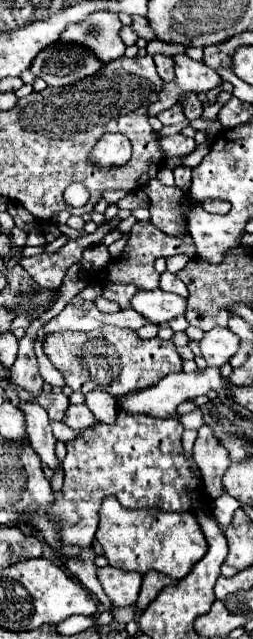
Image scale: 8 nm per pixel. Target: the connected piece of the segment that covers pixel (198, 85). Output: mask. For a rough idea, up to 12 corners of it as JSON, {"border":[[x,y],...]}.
{"border":[[174,55],[176,79],[148,107],[150,115],[170,109],[186,91],[208,93],[220,75],[202,61]]}

